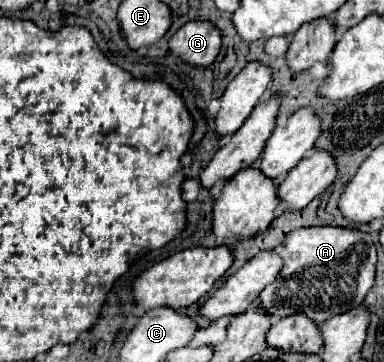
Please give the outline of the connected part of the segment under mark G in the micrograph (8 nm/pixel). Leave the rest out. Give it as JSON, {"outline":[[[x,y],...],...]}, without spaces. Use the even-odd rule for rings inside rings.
{"outline":[[[192,20],[186,22],[168,42],[170,54],[182,58],[182,62],[206,68],[220,52],[220,32],[212,22]]]}

